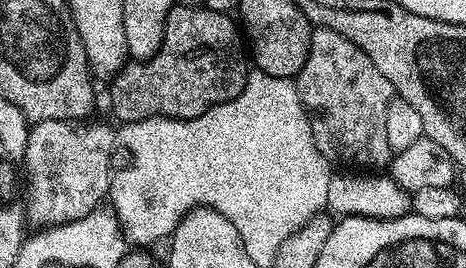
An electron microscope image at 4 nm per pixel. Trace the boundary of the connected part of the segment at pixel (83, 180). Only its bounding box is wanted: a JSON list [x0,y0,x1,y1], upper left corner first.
[23,119,117,230]

